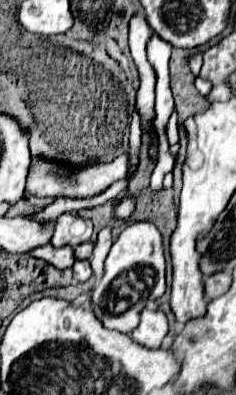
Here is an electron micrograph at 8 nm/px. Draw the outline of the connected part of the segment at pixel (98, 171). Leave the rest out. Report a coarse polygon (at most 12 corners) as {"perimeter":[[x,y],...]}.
{"perimeter":[[127,152],[81,172],[67,164],[31,164],[27,192],[89,198],[127,174]]}

